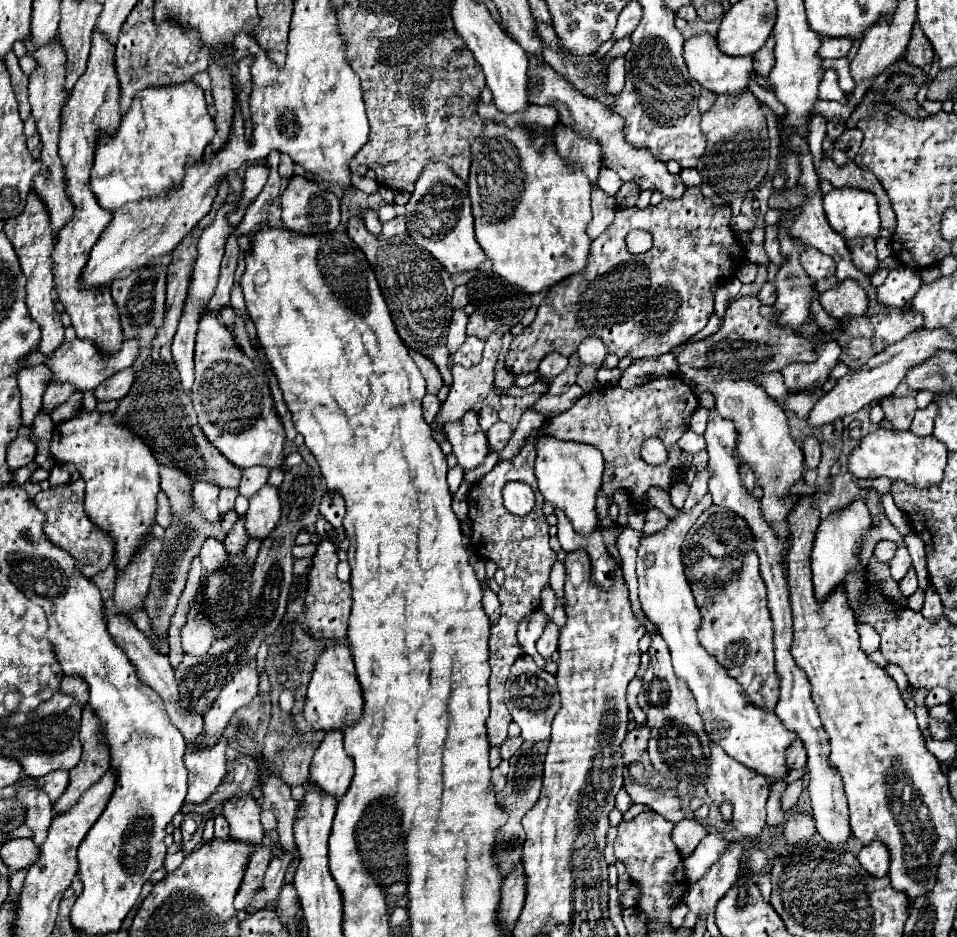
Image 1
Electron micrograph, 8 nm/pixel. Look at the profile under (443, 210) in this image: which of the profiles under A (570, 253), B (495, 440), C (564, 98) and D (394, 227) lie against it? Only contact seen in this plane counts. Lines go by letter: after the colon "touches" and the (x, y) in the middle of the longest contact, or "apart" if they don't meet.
A: touches (473, 223)
B: apart
C: apart
D: touches (405, 222)

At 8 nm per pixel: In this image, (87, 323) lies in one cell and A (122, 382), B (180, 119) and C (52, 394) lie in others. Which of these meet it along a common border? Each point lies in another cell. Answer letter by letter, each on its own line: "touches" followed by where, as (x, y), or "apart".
A: apart
B: touches (93, 165)
C: apart

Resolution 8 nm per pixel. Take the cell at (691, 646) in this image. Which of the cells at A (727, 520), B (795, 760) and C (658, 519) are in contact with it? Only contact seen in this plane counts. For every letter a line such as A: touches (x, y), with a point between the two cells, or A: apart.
A: touches (701, 622)
B: touches (785, 754)
C: touches (657, 531)

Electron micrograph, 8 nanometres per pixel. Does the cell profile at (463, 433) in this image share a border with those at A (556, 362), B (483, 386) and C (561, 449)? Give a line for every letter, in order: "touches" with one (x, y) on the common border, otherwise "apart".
A: apart
B: touches (456, 420)
C: apart

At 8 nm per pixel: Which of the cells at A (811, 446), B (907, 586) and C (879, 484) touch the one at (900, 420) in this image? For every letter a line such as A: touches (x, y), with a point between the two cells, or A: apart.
A: apart
B: apart
C: apart

